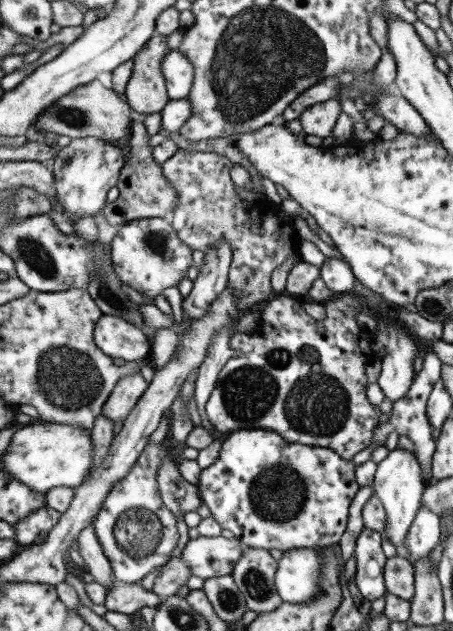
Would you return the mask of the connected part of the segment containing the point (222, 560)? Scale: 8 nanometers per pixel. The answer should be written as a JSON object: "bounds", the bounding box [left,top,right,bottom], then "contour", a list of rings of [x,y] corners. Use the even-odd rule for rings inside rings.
{"bounds":[179,536,245,580],"contour":[[[197,536],[196,538],[189,539],[187,544],[182,548],[179,557],[187,563],[189,576],[199,576],[205,580],[206,578],[230,574],[233,570],[233,565],[239,560],[239,556],[241,556],[244,548],[245,546],[235,538],[229,538],[229,540],[227,540],[227,538],[223,538],[223,536]]]}

